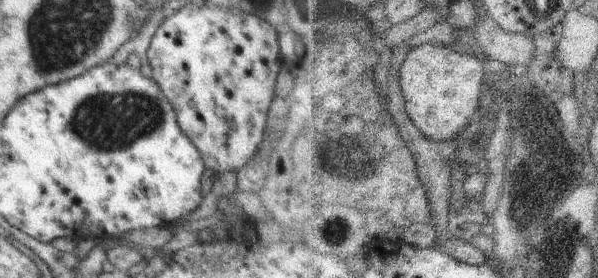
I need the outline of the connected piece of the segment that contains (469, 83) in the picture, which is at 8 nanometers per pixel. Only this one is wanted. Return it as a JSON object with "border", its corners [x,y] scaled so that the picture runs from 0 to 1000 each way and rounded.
{"border":[[[712,155],[696,169],[671,245],[674,345],[687,439],[727,507],[742,514],[763,500],[799,403],[821,252],[813,219],[753,162]]]}

